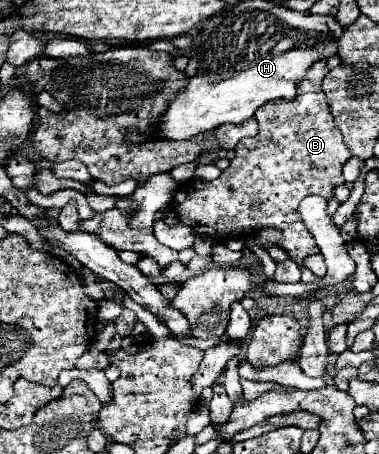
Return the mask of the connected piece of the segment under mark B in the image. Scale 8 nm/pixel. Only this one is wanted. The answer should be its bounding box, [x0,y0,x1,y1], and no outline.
[173,59,353,269]

